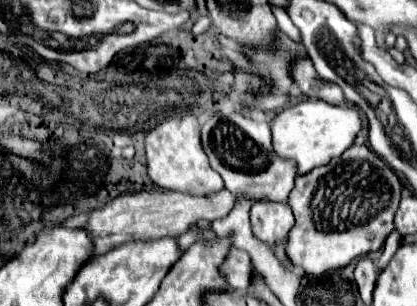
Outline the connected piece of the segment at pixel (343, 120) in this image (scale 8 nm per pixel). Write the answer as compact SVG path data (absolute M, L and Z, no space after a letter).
M305 100L291 108L285 108L275 114L271 126L275 154L283 156L285 160L293 160L297 164L297 174L307 174L345 152L353 144L353 138L359 130L361 118L357 110L331 106L323 100Z

